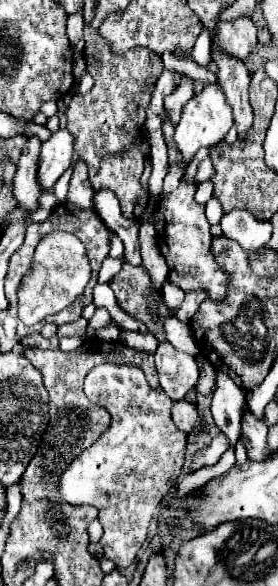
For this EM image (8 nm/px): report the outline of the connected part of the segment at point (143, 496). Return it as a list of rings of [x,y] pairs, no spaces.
[[[115,364],[95,366],[85,378],[85,396],[93,404],[105,408],[113,420],[109,430],[103,432],[103,436],[91,448],[87,448],[65,468],[65,472],[59,478],[57,492],[65,502],[73,506],[89,504],[99,510],[99,520],[103,524],[103,535],[99,542],[105,550],[105,558],[113,560],[121,570],[133,564],[139,548],[147,540],[147,528],[155,508],[159,506],[161,498],[169,492],[169,488],[173,486],[183,468],[187,434],[179,432],[179,428],[175,428],[175,422],[171,420],[173,400],[161,388],[151,388],[139,366],[115,366]]]

